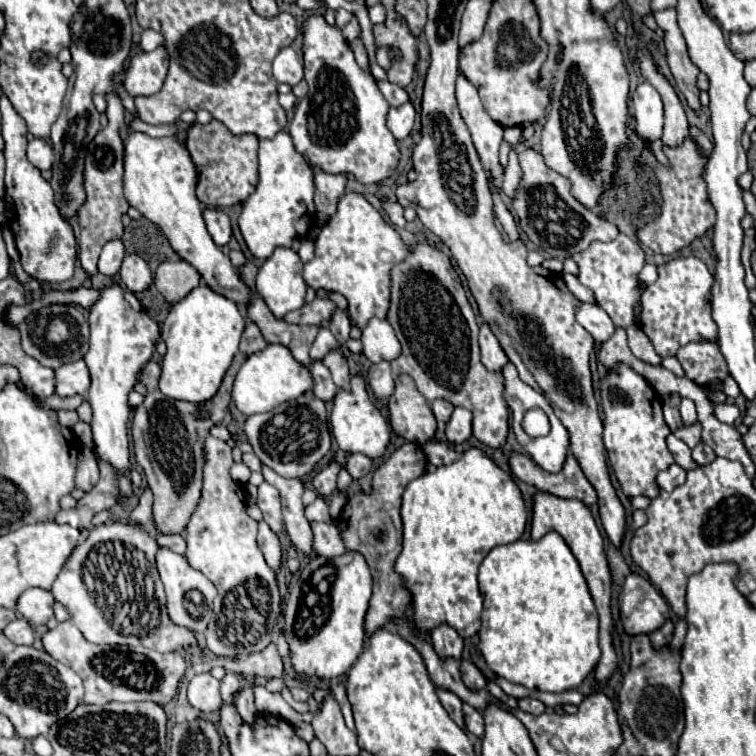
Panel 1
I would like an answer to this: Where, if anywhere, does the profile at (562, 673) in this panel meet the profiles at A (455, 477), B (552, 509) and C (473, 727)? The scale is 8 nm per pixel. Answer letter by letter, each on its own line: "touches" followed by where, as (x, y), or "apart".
A: touches (477, 578)
B: touches (587, 586)
C: apart

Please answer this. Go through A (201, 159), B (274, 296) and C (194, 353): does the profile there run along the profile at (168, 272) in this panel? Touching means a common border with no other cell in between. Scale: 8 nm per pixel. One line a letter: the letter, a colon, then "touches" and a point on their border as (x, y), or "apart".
A: apart
B: apart
C: touches (187, 294)

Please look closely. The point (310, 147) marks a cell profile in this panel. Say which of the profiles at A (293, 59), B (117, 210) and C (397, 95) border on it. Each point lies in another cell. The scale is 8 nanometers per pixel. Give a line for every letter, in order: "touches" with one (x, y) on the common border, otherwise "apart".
A: touches (302, 64)
B: apart
C: touches (382, 94)

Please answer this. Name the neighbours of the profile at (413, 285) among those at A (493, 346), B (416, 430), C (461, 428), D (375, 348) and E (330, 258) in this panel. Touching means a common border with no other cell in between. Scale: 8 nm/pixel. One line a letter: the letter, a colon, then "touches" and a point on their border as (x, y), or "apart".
A: touches (480, 355)
B: touches (415, 385)
C: touches (471, 413)
D: touches (397, 339)
E: touches (390, 280)

